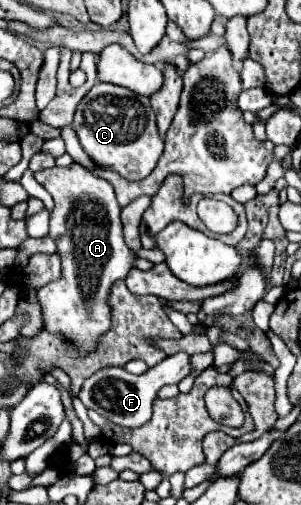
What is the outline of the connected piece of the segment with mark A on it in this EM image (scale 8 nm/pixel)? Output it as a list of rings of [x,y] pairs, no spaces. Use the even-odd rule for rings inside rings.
[[[80,164],[40,170],[34,178],[54,198],[50,236],[62,258],[60,280],[38,290],[44,326],[48,332],[74,342],[82,354],[88,354],[98,344],[98,336],[110,328],[110,308],[106,304],[110,286],[126,278],[136,256],[124,242],[120,206],[110,182],[94,176]]]

